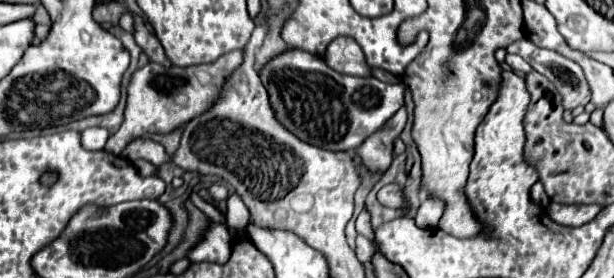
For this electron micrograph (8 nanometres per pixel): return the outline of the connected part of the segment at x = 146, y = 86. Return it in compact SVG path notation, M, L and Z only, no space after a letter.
M231 51L219 57L213 63L193 65L193 67L163 67L159 63L147 63L131 75L127 85L127 105L125 105L125 121L119 130L111 135L105 149L113 155L119 155L123 147L147 133L171 133L175 127L185 125L193 117L207 111L213 101L219 97L219 91L225 79L231 75L235 67L243 61L243 51Z

